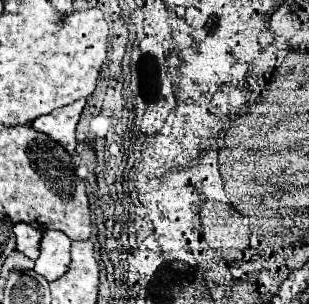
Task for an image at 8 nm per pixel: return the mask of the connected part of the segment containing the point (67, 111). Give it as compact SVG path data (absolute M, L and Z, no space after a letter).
M79 99L71 105L59 107L43 117L37 117L31 127L35 131L45 133L47 137L51 137L53 141L57 141L59 145L63 145L63 149L67 149L69 153L75 151L75 125L79 121L79 115L85 107L85 99Z

